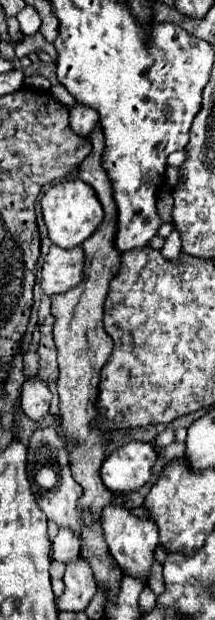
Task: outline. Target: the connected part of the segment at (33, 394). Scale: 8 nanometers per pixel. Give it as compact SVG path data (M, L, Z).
M28 377L22 385L22 409L24 413L32 419L32 421L42 421L48 413L48 407L50 407L50 399L52 399L52 393L48 391L46 383L42 383L40 377Z

